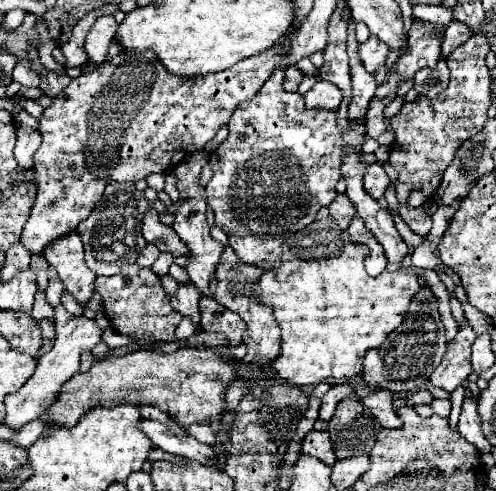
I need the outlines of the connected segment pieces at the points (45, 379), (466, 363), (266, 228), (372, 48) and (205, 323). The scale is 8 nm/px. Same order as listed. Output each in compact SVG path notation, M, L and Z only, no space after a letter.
M49 268L47 272L49 278L49 288L47 288L47 300L49 304L55 308L55 330L57 330L57 338L53 348L37 362L35 374L13 394L9 394L5 398L7 402L7 416L3 420L5 426L9 426L11 430L19 430L25 424L29 424L31 420L39 418L45 410L45 406L49 406L55 400L55 394L59 392L61 384L67 382L73 374L79 372L79 354L83 350L93 350L93 346L101 340L101 328L95 324L95 320L87 320L85 316L71 316L63 304L61 304L61 293L64 291L64 286L57 274L55 268Z
M465 322L465 326L459 330L457 338L447 344L447 352L437 366L437 370L431 374L431 384L437 388L443 388L447 392L453 392L461 382L467 380L467 376L473 372L471 363L471 344L477 338L475 330Z
M277 68L257 96L233 112L227 124L227 140L211 152L209 164L213 168L213 178L205 186L207 202L215 212L215 226L227 234L229 246L243 264L261 270L277 270L281 266L283 242L309 226L315 220L315 214L333 202L337 196L335 186L341 178L341 148L335 146L341 128L337 128L335 112L305 110L303 96L283 90L283 74L285 68Z
M369 36L367 42L359 44L359 58L361 58L365 70L371 74L375 74L379 70L379 66L385 64L387 54L389 54L387 44L383 44L377 36Z
M203 296L199 300L199 312L201 312L201 326L205 332L221 332L229 338L229 346L241 344L241 336L245 330L245 322L227 308L221 308L217 300Z

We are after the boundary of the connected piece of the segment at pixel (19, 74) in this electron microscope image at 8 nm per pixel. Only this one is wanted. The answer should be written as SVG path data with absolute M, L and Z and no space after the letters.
M19 60L15 70L13 70L13 80L19 82L21 86L37 86L39 84L39 76L31 70L31 62L29 60Z

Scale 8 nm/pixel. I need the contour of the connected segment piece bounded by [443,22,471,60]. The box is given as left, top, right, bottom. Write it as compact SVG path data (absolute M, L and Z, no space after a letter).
M451 22L447 26L447 36L445 36L445 42L443 42L443 58L447 60L455 48L459 48L467 38L471 36L471 30L467 24L461 24L461 22Z

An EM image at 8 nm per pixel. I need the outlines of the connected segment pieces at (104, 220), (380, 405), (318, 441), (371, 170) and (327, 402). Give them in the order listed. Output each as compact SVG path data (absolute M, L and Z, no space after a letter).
M113 182L105 188L101 200L93 208L93 212L77 226L77 232L85 246L85 262L99 276L113 276L121 266L133 264L137 260L137 252L145 248L147 240L141 236L141 224L147 210L165 210L163 202L145 200L143 192L129 182Z
M375 390L371 396L363 398L363 404L373 412L373 416L381 422L383 428L403 428L401 418L397 416L397 408L393 406L395 396L385 390Z
M317 430L309 432L305 436L305 440L301 442L301 452L315 456L317 460L325 462L327 466L333 466L337 462L337 456L335 456L331 440L329 440L329 432L317 432Z
M375 162L375 164L371 164L367 168L367 174L365 174L365 190L369 192L369 196L373 196L375 200L383 198L385 190L389 188L389 184L391 184L391 180L389 180L389 176L385 174L385 170L383 170L383 166L379 162Z
M335 384L335 386L331 386L329 392L327 392L327 394L323 396L323 400L321 400L319 420L329 422L331 416L333 416L333 412L335 412L335 408L337 408L337 404L339 404L345 396L349 396L349 392L353 392L353 390L351 390L351 386L347 386L347 384Z

